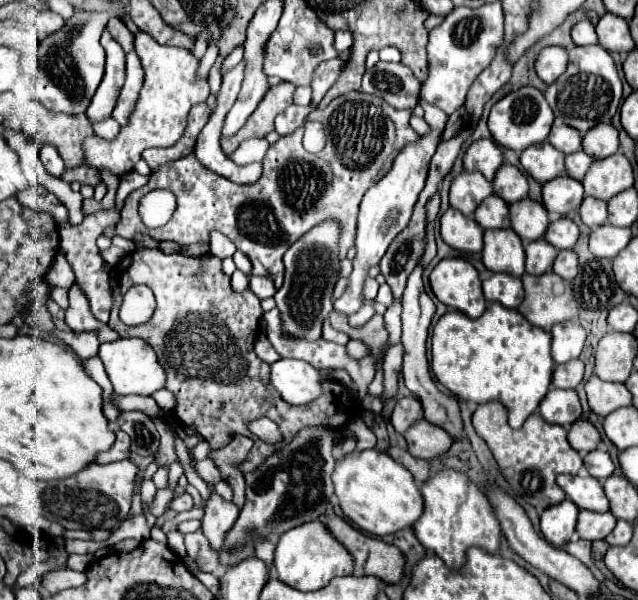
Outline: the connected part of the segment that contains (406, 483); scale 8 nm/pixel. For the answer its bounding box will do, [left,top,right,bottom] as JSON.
[333,449,423,537]

